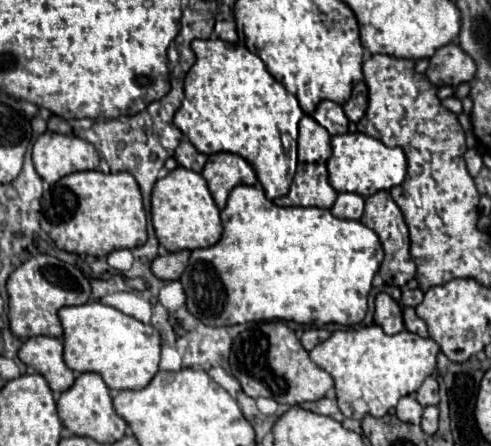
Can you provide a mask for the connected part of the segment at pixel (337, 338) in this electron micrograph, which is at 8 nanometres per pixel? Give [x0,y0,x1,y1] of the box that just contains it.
[309,324,439,420]

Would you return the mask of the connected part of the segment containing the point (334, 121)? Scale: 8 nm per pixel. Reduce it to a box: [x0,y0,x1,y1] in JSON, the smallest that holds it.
[313,100,349,134]

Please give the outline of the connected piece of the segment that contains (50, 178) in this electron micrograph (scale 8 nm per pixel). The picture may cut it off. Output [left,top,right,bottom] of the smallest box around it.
[33,130,99,184]

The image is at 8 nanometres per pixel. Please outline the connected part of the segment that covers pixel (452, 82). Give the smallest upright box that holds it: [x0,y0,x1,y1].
[425,44,475,86]

